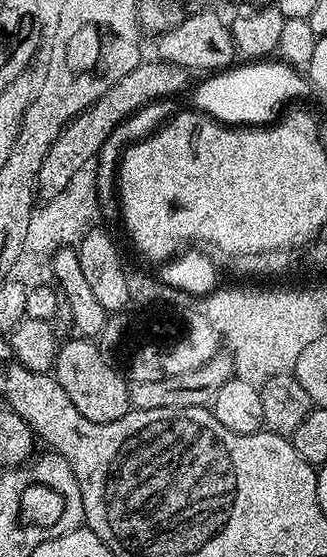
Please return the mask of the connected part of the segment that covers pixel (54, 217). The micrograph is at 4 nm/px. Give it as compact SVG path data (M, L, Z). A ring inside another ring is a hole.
M87 161L71 178L71 184L63 194L44 201L31 211L24 244L24 255L37 258L50 257L58 248L71 248L82 243L94 225L95 214L99 212L96 201L97 164Z

